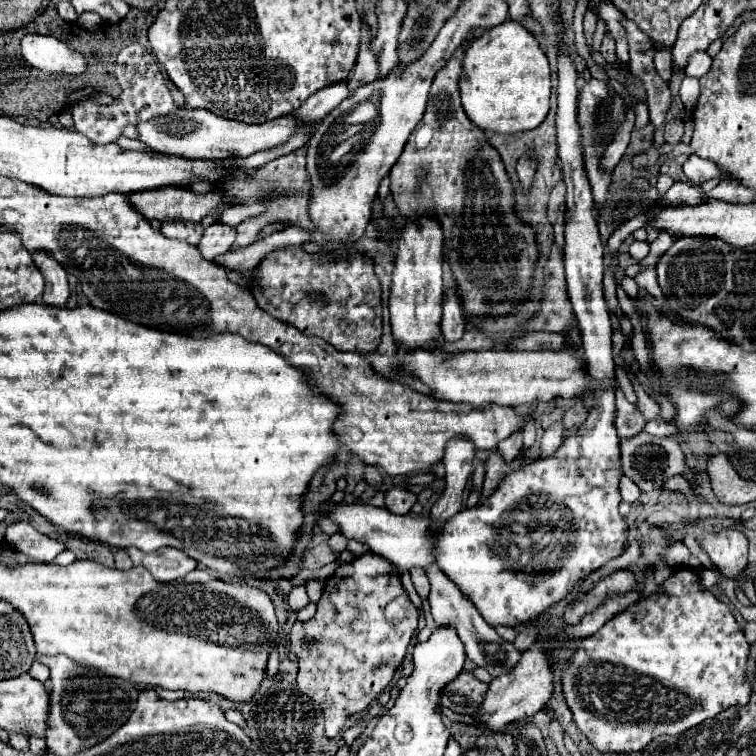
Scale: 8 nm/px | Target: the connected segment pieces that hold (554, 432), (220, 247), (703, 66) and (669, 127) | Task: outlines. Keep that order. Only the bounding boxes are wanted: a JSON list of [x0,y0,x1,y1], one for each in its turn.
[[540,417,564,457],[200,223,236,261],[684,51,712,79],[664,119,684,145]]

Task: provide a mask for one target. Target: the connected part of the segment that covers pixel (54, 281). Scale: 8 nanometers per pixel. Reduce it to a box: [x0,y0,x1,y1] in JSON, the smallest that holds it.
[34,251,70,307]

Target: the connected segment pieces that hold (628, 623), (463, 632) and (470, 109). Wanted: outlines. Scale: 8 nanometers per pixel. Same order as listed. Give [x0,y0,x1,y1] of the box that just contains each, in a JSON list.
[[562,569,752,753],[428,565,522,677],[460,19,552,133]]

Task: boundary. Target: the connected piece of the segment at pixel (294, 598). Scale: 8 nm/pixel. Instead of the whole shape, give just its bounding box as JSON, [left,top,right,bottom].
[288,587,308,613]

